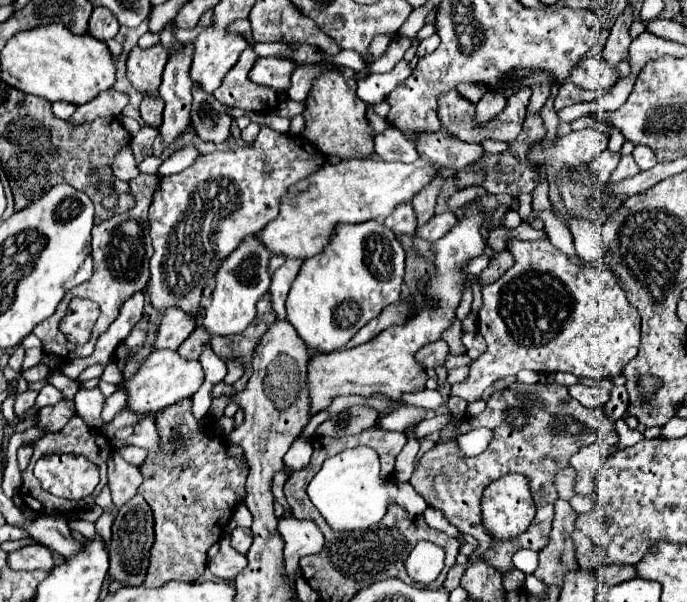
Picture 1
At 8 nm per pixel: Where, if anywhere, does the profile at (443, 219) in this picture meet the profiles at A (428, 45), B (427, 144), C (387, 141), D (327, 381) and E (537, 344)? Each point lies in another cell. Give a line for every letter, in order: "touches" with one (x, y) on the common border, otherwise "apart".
A: apart
B: apart
C: apart
D: touches (449, 230)
E: apart

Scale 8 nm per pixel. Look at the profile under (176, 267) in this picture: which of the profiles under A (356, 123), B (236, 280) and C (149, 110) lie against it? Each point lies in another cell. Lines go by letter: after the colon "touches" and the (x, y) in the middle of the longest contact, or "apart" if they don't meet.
A: touches (312, 145)
B: touches (231, 253)
C: apart

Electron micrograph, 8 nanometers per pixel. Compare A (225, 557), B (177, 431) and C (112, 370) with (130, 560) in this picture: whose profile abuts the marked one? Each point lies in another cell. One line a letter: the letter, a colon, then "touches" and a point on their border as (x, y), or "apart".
A: apart
B: touches (153, 533)
C: apart

